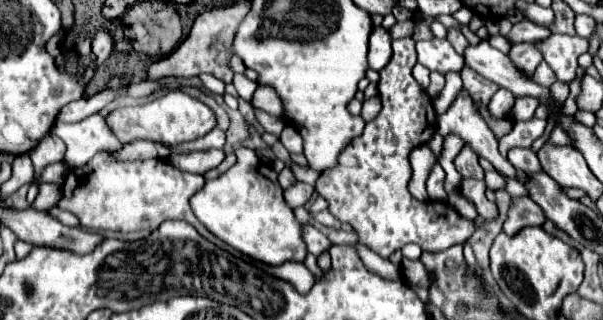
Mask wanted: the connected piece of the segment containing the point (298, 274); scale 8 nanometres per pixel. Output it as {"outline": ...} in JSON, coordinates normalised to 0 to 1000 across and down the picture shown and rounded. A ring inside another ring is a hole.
{"outline":[[[476,819],[473,831],[443,831],[439,850],[479,881],[496,919],[509,919],[522,881],[522,863],[499,819]]]}

